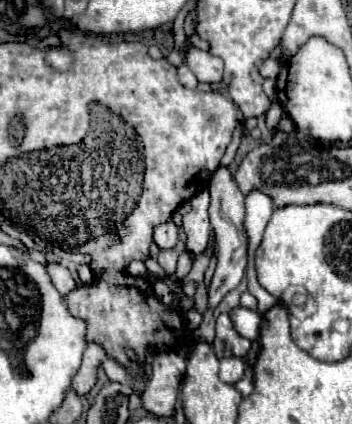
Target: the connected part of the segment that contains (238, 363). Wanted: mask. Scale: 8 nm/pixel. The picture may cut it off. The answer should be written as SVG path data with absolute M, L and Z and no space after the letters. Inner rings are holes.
M232 358L230 366L220 368L220 380L228 382L228 384L236 384L242 378L244 368L246 368L246 364L244 364L242 358Z

